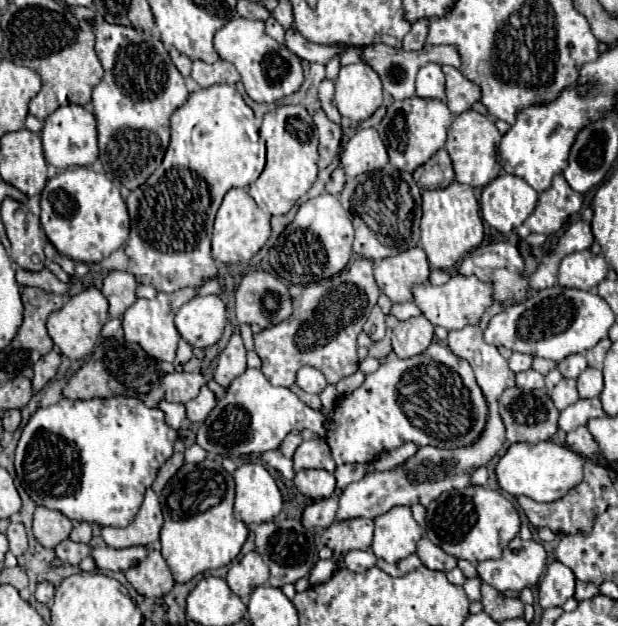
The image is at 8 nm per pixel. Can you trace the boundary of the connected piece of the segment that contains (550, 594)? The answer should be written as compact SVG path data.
M552 562L546 568L544 578L540 580L540 606L542 610L562 606L568 598L574 596L574 574L562 562Z

